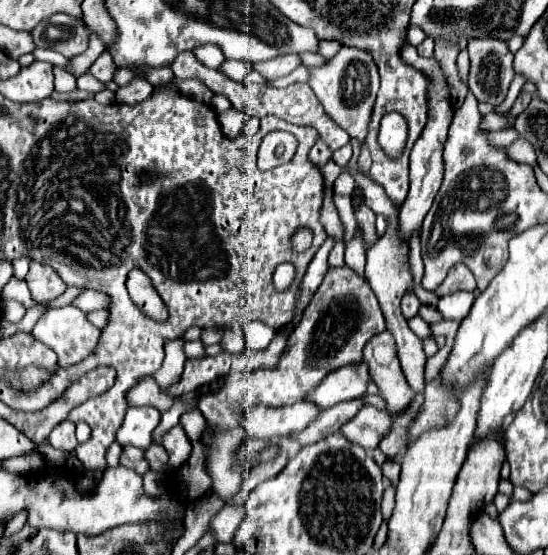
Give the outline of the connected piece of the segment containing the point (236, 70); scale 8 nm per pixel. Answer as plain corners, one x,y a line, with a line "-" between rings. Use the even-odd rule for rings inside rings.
224,61
220,65
220,71
230,75
230,79
234,79
234,81
242,81
250,73
250,69
252,69
252,65
244,63
244,61

